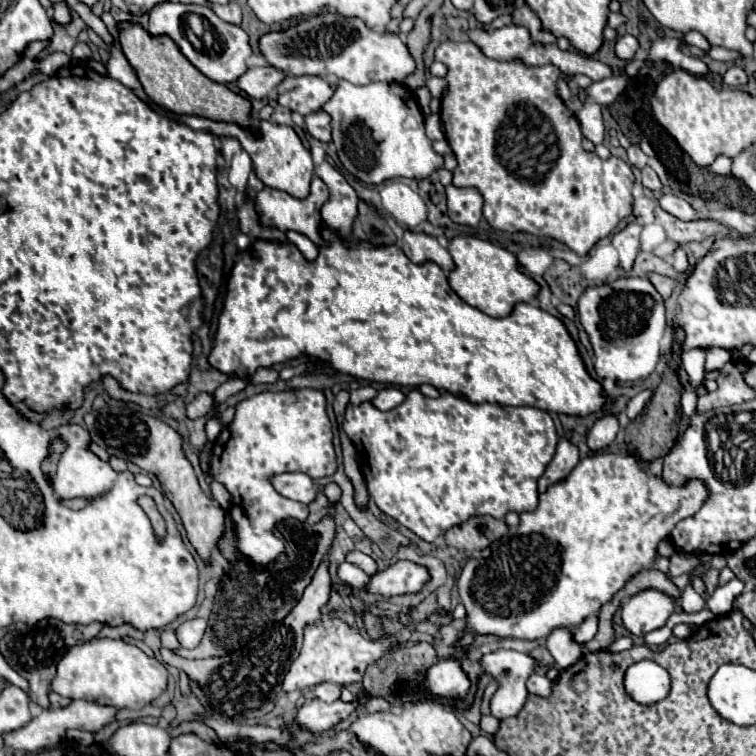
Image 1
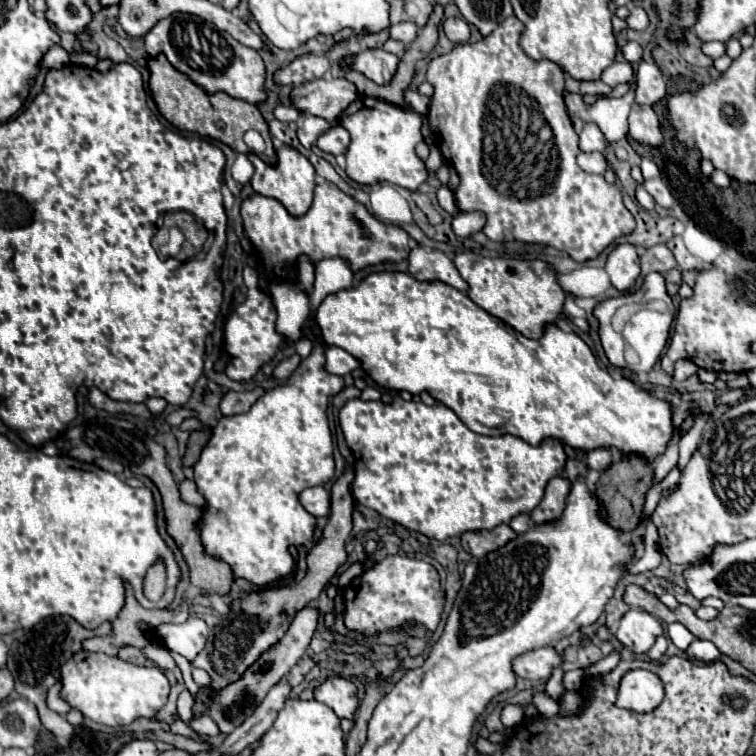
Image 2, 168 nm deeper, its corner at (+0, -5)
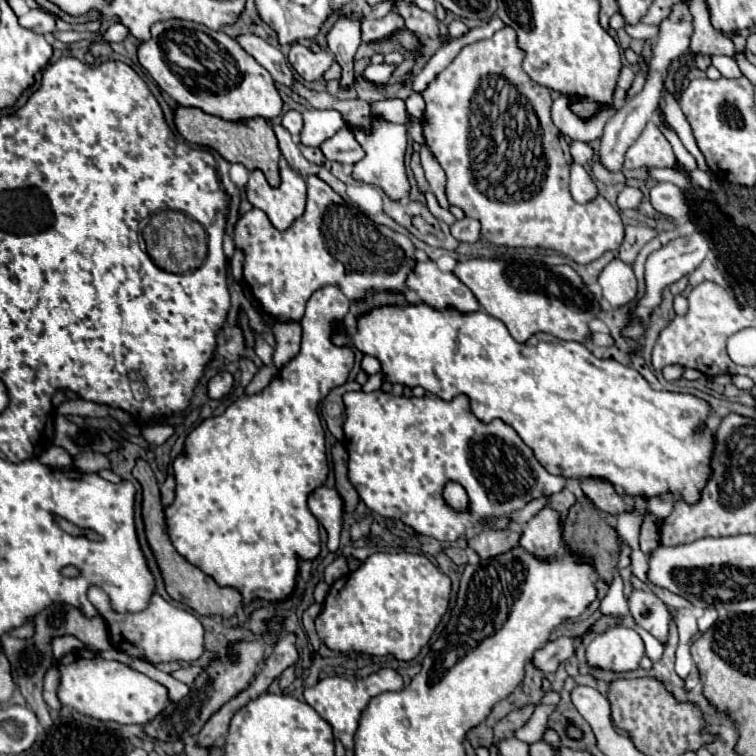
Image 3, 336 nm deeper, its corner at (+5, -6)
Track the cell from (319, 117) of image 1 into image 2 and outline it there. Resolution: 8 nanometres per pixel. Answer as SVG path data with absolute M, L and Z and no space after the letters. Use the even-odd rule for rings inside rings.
M336 124L336 126L332 126L330 130L326 130L326 132L318 138L316 146L318 146L320 150L330 152L330 154L336 156L336 154L344 154L344 152L346 152L348 142L350 142L350 134L348 134L340 124Z

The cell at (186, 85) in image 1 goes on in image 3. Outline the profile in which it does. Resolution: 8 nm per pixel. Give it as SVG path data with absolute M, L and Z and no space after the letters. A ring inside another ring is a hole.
M177 107L177 111L175 111L175 127L177 127L177 131L189 143L197 143L197 145L203 145L203 147L211 147L225 161L229 161L229 163L241 163L249 171L253 171L253 169L263 171L263 175L265 175L265 179L267 179L267 183L271 187L277 187L281 183L281 179L279 179L279 159L281 159L281 151L279 151L277 137L273 133L269 121L265 121L263 117L255 117L255 119L231 123L231 121L223 121L221 117L209 115L209 113L201 111L201 109Z

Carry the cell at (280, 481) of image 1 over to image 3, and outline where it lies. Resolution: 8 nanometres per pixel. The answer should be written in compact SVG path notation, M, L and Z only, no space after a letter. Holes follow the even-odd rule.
M319 487L309 495L309 509L327 529L327 549L335 553L339 549L339 533L343 527L343 499L339 499L339 493L335 489Z

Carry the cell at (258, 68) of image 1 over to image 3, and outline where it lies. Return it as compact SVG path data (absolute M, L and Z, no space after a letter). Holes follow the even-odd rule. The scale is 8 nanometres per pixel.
M293 43L289 51L289 63L305 81L319 81L323 79L323 73L331 67L333 55L327 49L321 49L319 53L313 53L311 49Z

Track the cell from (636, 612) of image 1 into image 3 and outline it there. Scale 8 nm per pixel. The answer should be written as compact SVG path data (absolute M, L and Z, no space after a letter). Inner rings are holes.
M613 627L603 635L597 635L585 651L587 665L615 673L635 671L643 655L645 647L641 637L629 627Z

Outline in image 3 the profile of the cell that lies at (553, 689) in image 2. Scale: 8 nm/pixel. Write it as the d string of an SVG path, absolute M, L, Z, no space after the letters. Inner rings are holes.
M547 693L545 699L541 701L541 705L535 707L535 713L531 715L529 723L523 727L523 729L517 729L513 731L513 737L517 737L519 741L531 745L535 741L539 741L543 737L543 731L545 731L545 723L547 723L547 715L553 711L555 703L559 701L559 695L557 693Z

